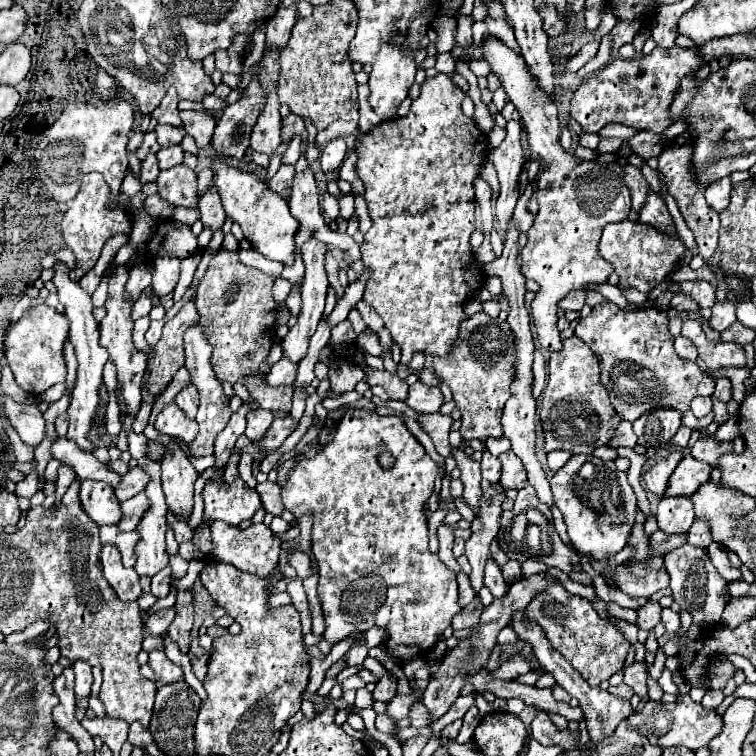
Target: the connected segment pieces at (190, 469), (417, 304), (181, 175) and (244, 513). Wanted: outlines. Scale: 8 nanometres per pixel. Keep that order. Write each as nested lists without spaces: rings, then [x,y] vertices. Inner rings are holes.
[[[171,443],[171,447],[165,449],[161,471],[163,493],[171,513],[177,517],[189,517],[193,511],[193,485],[197,481],[197,471],[179,445]]]
[[[439,73],[431,79],[427,79],[421,85],[421,95],[413,101],[409,113],[405,117],[399,117],[395,121],[383,121],[377,127],[373,127],[369,133],[363,133],[359,137],[359,143],[355,147],[357,151],[357,175],[365,185],[365,201],[369,207],[369,217],[373,221],[373,227],[369,229],[369,233],[365,235],[365,241],[361,245],[361,255],[363,255],[363,265],[365,269],[371,271],[371,277],[367,281],[367,289],[363,295],[363,301],[371,307],[379,307],[375,309],[379,313],[379,317],[385,321],[385,327],[391,331],[393,341],[401,347],[401,363],[409,363],[413,353],[423,351],[425,355],[447,355],[459,335],[459,325],[467,319],[467,315],[463,313],[463,305],[467,301],[471,301],[475,297],[475,293],[485,285],[487,275],[483,271],[483,265],[477,263],[473,251],[471,251],[471,243],[469,237],[475,231],[475,189],[473,189],[473,179],[479,173],[479,169],[483,167],[485,159],[487,159],[487,137],[477,129],[477,125],[473,123],[473,119],[465,117],[461,111],[461,101],[463,101],[465,93],[455,87],[455,83]]]
[[[185,165],[161,171],[157,179],[159,197],[175,207],[197,207],[197,173]]]
[[[237,479],[233,485],[223,483],[217,487],[217,483],[205,485],[205,517],[211,520],[222,520],[230,525],[236,526],[242,521],[253,517],[254,513],[261,507],[261,499],[255,489],[247,487],[241,479]]]

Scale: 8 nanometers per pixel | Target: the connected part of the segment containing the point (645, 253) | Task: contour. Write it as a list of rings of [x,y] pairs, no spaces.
[[[625,219],[621,223],[611,223],[605,227],[599,243],[599,253],[615,267],[615,273],[619,275],[617,287],[621,291],[629,287],[637,291],[651,291],[681,263],[685,245],[681,243],[681,239],[675,237],[677,235],[665,235],[651,225]]]

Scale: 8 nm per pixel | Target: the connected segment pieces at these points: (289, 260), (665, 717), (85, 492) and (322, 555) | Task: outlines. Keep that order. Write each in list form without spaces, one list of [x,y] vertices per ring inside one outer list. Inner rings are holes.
[[[217,159],[213,163],[213,171],[215,171],[215,187],[219,191],[225,213],[235,223],[241,225],[243,233],[247,231],[245,239],[253,241],[251,243],[253,249],[271,261],[281,261],[283,265],[293,265],[293,261],[295,261],[295,233],[299,229],[299,221],[289,213],[287,201],[281,195],[269,191],[267,183],[263,183],[255,173],[243,173],[235,167],[227,167],[223,159]],[[231,211],[239,211],[239,213],[231,213]]]
[[[681,695],[675,703],[661,703],[661,701],[647,701],[643,709],[637,713],[631,713],[627,717],[629,727],[637,727],[651,745],[660,745],[663,747],[685,746],[689,749],[699,749],[705,747],[723,727],[723,717],[711,709],[707,711],[701,703],[695,703],[689,695]]]
[[[83,481],[81,505],[97,525],[117,525],[121,521],[121,503],[117,501],[113,489],[105,483]]]
[[[347,409],[343,413],[343,417],[339,419],[339,423],[337,423],[333,439],[325,447],[321,447],[321,451],[311,461],[301,461],[295,467],[295,471],[289,475],[287,487],[281,489],[285,509],[291,511],[295,515],[295,519],[301,519],[307,513],[313,515],[313,545],[311,545],[311,553],[313,553],[313,557],[317,561],[317,567],[319,567],[319,589],[317,591],[319,591],[319,599],[321,599],[323,615],[325,615],[325,623],[327,623],[327,629],[325,629],[323,637],[329,643],[337,643],[337,641],[341,641],[341,639],[345,639],[349,635],[355,635],[359,631],[367,631],[369,627],[377,625],[377,627],[383,627],[389,633],[389,637],[385,641],[389,653],[393,657],[397,657],[399,661],[407,661],[409,657],[427,653],[435,645],[437,635],[443,633],[451,625],[451,619],[461,611],[461,607],[457,603],[455,573],[449,571],[441,563],[441,559],[429,551],[429,529],[427,529],[427,517],[425,517],[425,503],[427,503],[427,499],[433,493],[435,477],[437,477],[437,463],[425,453],[423,445],[411,435],[411,431],[407,429],[403,419],[399,419],[399,417],[381,417],[375,411],[365,411],[365,409]],[[381,451],[391,451],[397,457],[397,465],[393,469],[385,471],[385,469],[379,467],[377,455]]]

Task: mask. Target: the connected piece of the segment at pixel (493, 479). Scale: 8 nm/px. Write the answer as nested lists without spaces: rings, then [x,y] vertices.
[[[489,451],[483,453],[481,471],[483,471],[483,479],[487,479],[489,483],[499,483],[499,477],[501,477],[501,463],[499,463],[499,459],[493,457]]]

